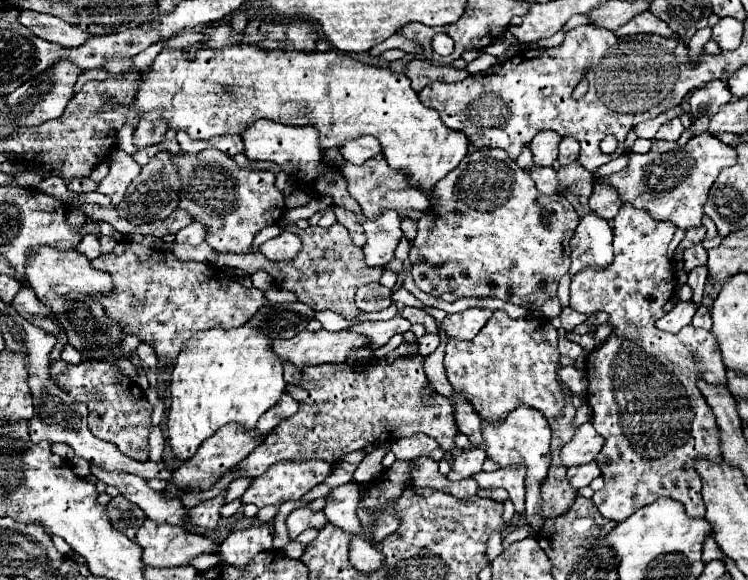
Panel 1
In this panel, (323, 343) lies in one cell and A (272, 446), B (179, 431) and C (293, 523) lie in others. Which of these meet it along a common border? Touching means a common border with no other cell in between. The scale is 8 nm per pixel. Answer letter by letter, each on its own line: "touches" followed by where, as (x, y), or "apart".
A: touches (322, 363)
B: touches (274, 353)
C: apart

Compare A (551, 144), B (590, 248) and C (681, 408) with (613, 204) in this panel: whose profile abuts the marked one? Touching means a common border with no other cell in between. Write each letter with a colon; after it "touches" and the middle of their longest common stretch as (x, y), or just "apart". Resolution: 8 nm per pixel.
A: apart
B: touches (600, 215)
C: touches (618, 211)

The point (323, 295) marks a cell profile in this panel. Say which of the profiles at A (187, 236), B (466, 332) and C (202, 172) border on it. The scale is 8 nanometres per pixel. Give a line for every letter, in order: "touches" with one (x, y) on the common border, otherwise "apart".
A: touches (189, 244)
B: apart
C: touches (225, 251)

